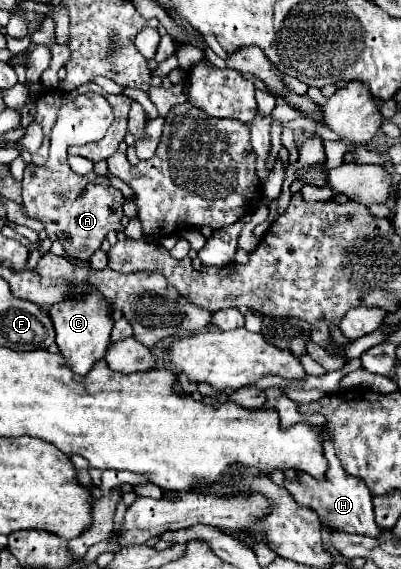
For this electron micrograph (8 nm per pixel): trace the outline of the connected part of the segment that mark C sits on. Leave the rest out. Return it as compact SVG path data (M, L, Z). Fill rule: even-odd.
M87 289L87 295L83 299L67 299L57 305L51 305L49 315L55 325L57 333L57 345L63 353L67 365L77 375L87 375L95 361L103 359L109 345L111 345L111 329L113 329L113 307L109 301L103 301L97 289Z

